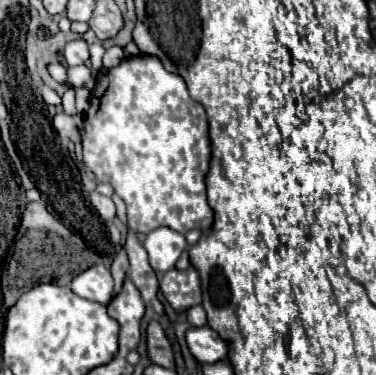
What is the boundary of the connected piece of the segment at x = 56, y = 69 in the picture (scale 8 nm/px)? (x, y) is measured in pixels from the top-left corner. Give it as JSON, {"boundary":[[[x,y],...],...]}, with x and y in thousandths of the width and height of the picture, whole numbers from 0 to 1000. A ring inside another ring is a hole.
{"boundary":[[[136,168],[128,173],[125,184],[136,205],[149,216],[157,216],[162,227],[178,221],[178,184],[168,173],[157,168]],[[157,200],[162,200],[162,205],[157,205]]]}

